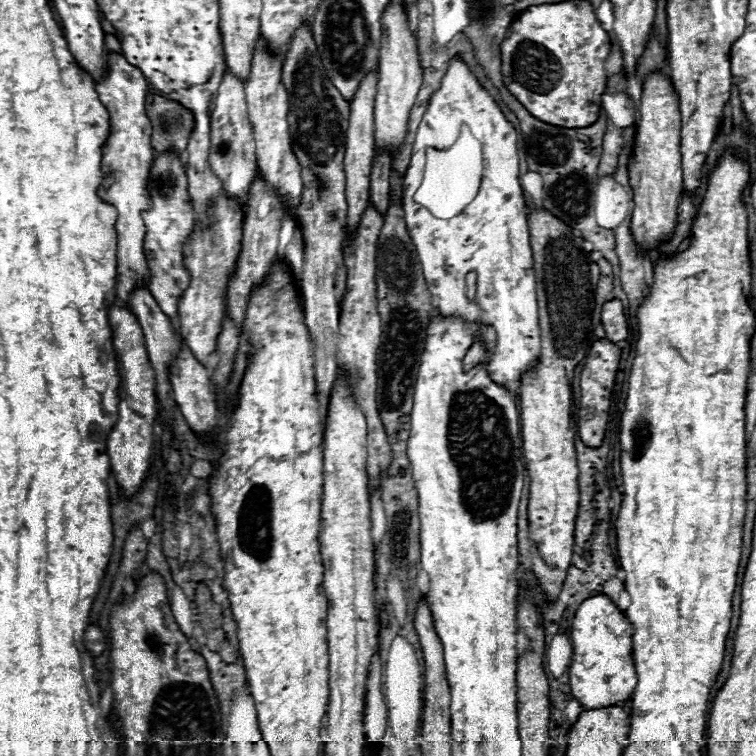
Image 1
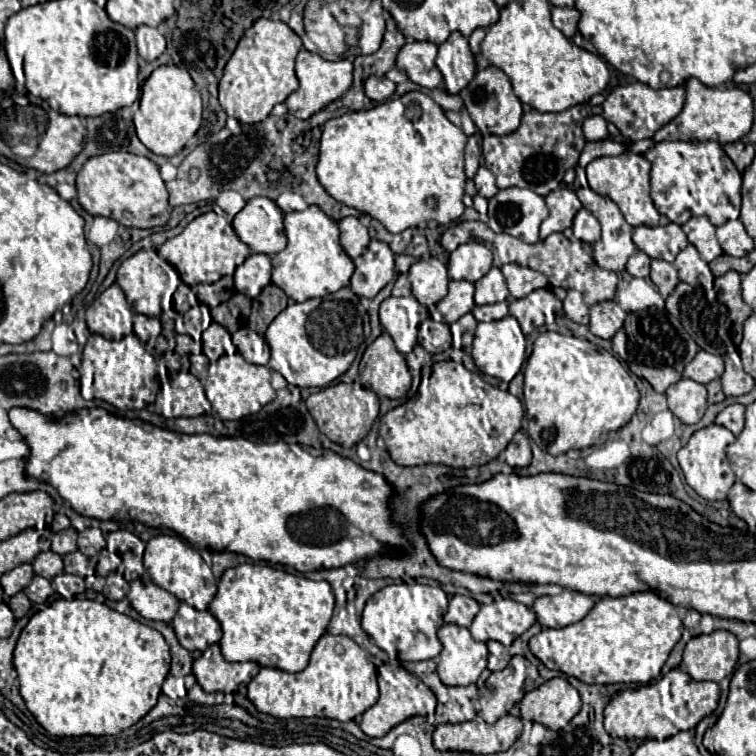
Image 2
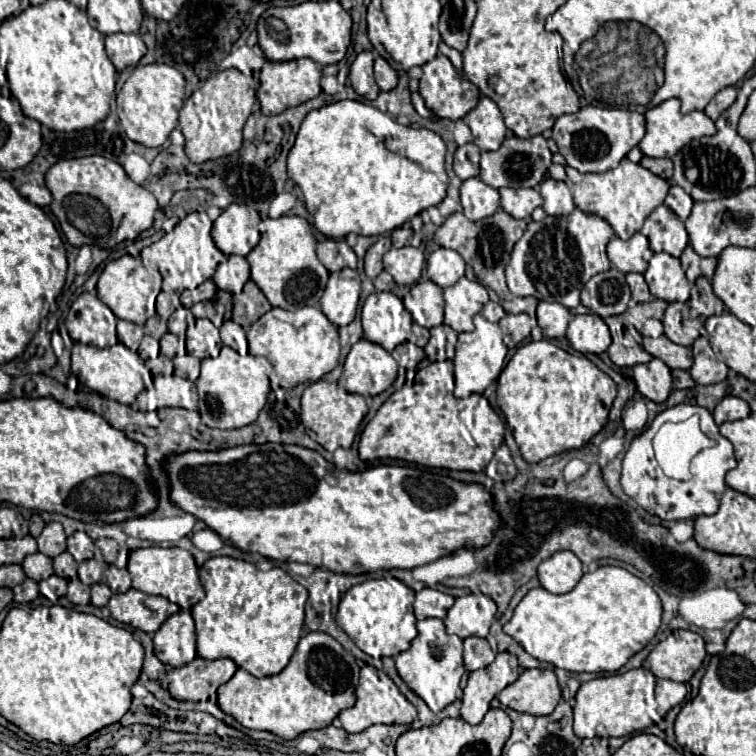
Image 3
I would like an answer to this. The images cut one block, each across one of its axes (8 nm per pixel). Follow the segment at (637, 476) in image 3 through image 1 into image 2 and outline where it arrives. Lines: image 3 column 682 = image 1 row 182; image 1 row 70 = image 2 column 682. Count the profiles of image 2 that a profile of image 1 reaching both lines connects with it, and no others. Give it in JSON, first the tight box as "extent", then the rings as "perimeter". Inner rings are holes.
{"extent":[678,424,736,500],"perimeter":[[[710,424],[702,430],[696,430],[688,444],[682,446],[678,450],[678,462],[680,462],[680,468],[682,468],[682,474],[688,482],[688,486],[704,500],[726,500],[728,496],[728,490],[732,488],[736,476],[732,472],[732,466],[726,458],[726,446],[732,444],[736,440],[736,436],[726,430],[724,426],[718,426],[718,424]]]}

